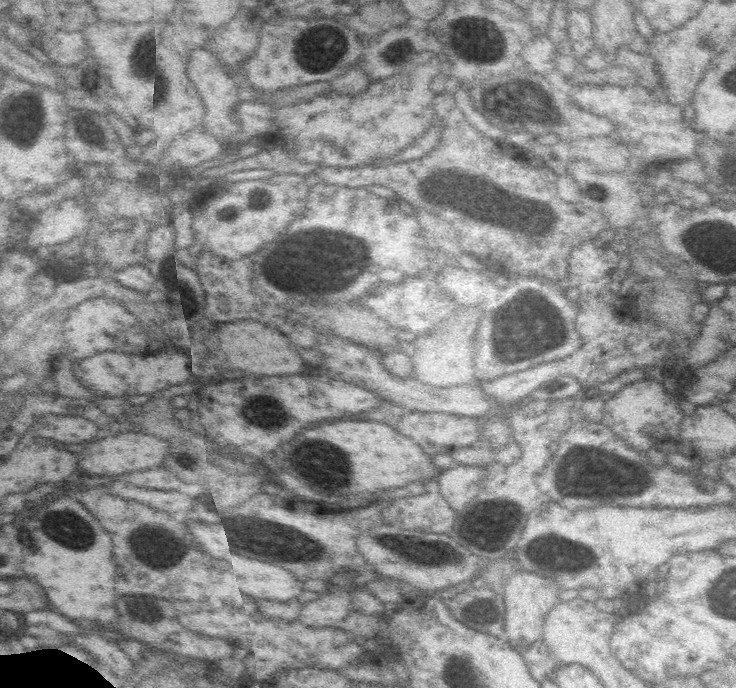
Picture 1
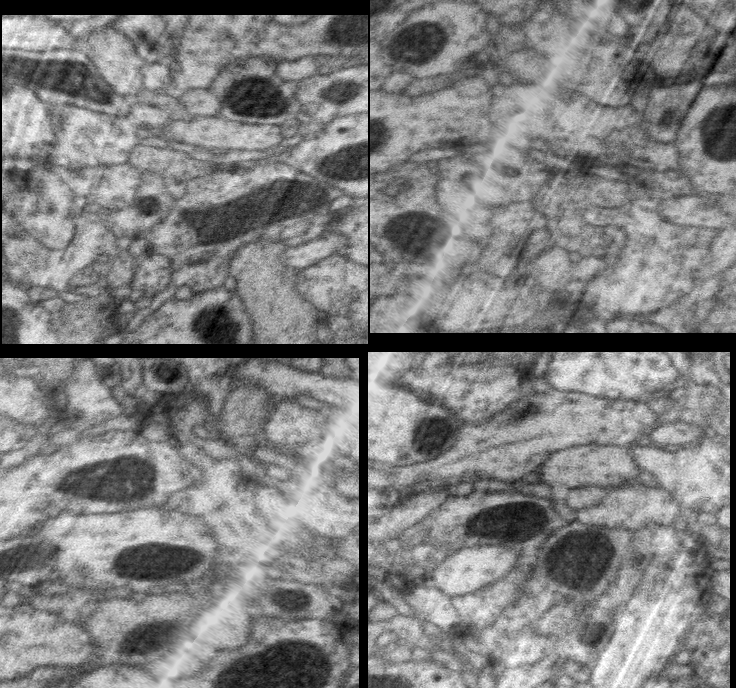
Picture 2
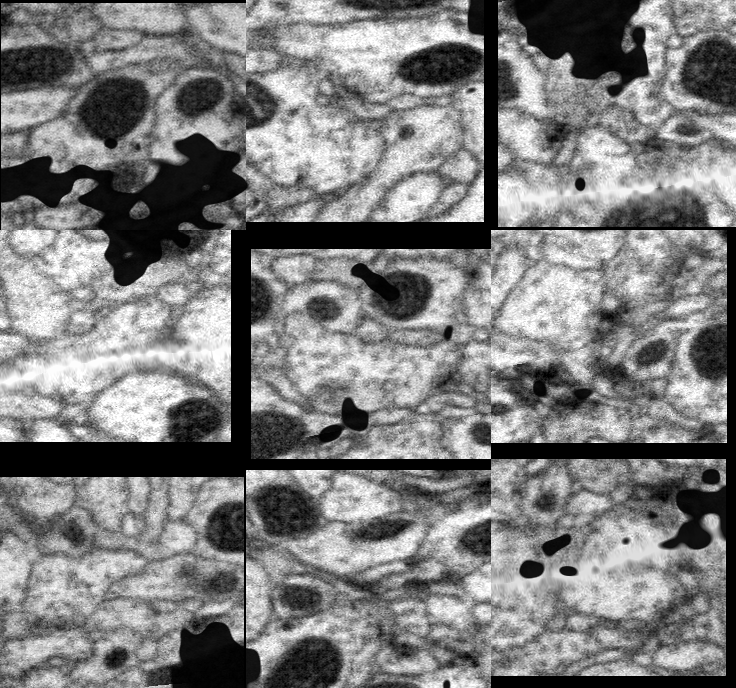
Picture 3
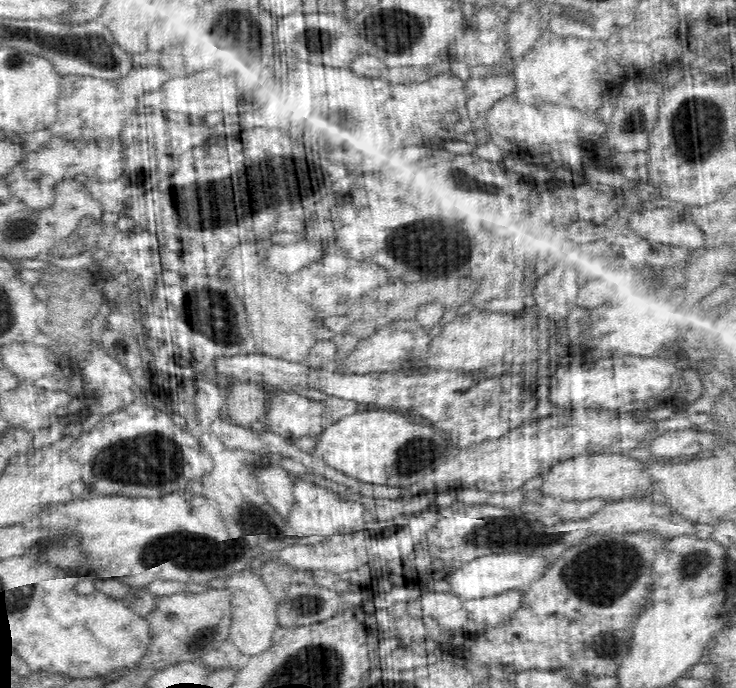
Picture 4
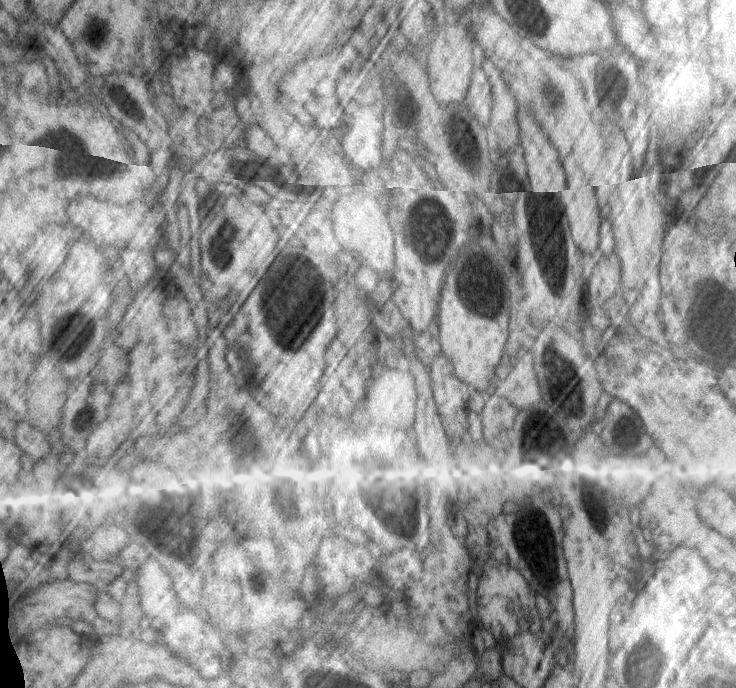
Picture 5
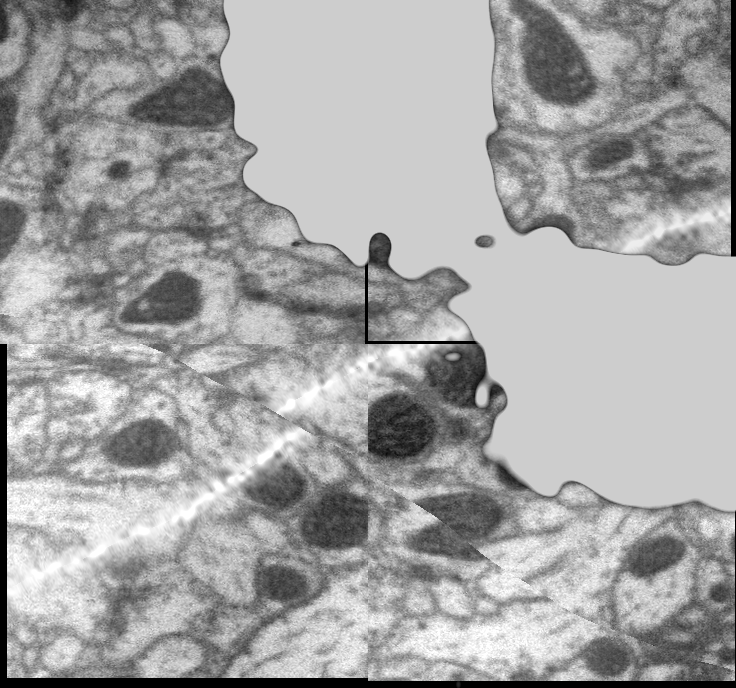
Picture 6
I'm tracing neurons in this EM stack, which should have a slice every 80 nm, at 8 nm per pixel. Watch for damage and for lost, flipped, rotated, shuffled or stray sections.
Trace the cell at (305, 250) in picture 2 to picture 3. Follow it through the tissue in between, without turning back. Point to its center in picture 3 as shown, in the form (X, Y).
(28, 242)

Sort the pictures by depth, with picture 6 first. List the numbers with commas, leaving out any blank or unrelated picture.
6, 5, 1, 3, 4, 2

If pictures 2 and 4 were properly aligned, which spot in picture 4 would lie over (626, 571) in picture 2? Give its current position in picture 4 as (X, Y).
(650, 582)

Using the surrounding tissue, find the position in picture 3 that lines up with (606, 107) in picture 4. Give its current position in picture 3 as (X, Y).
(597, 337)

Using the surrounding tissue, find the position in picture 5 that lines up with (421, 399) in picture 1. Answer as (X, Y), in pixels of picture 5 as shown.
(421, 379)

